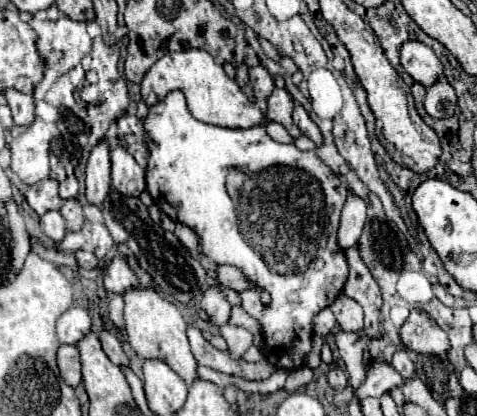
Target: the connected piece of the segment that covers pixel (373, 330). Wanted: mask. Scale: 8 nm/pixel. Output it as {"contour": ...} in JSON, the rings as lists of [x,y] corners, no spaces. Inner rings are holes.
{"contour":[[[355,247],[345,251],[347,263],[349,263],[349,279],[343,287],[343,293],[351,299],[355,299],[363,311],[365,311],[365,327],[363,331],[369,337],[379,337],[379,309],[381,309],[381,291],[373,275],[369,273],[367,265],[359,257],[359,251]]]}

